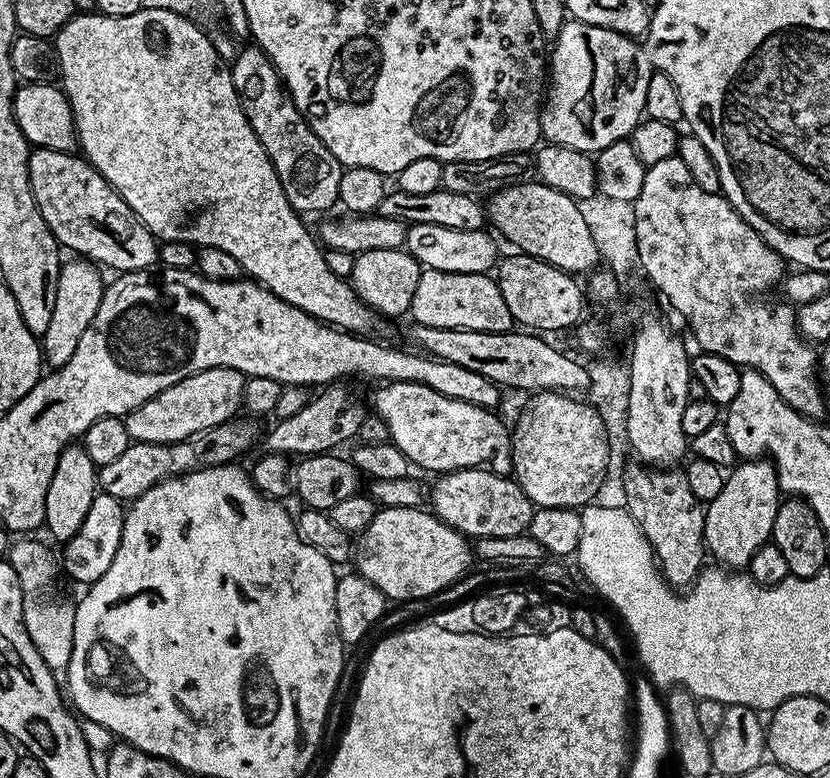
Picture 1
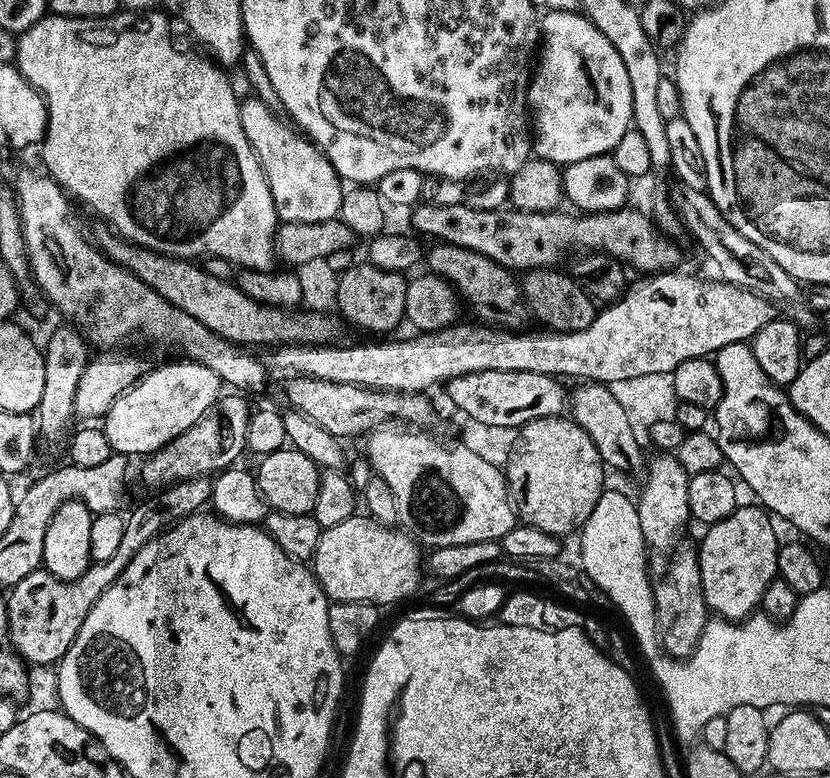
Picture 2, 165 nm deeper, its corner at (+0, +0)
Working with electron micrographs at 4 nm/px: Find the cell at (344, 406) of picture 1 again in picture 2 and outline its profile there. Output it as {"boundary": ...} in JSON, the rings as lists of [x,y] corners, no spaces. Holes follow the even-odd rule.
{"boundary":[[[212,476],[186,478],[149,495],[152,496],[149,500],[142,501],[132,513],[127,513],[118,551],[111,558],[89,564],[77,580],[59,580],[54,578],[54,574],[39,568],[14,584],[6,598],[8,637],[21,660],[29,666],[59,663],[73,644],[94,602],[98,602],[105,590],[120,577],[122,570],[126,570],[130,558],[134,558],[134,554],[138,554],[146,542],[167,532],[173,524],[197,515],[203,509],[200,507],[203,504],[205,507],[211,501],[212,481]]]}

